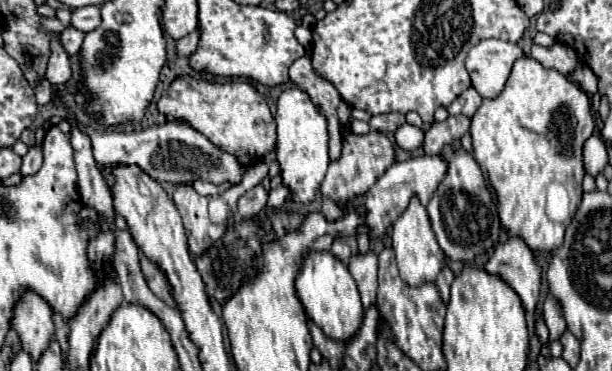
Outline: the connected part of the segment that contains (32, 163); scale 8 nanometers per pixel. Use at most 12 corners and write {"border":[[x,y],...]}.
{"border":[[29,147],[22,158],[21,175],[35,174],[41,168],[42,147]]}

